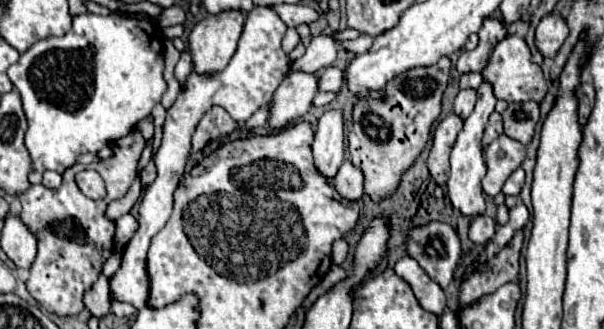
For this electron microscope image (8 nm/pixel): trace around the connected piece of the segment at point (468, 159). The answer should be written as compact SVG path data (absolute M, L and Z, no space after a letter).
M481 83L481 87L477 89L477 105L475 111L465 119L465 125L461 129L461 133L457 135L457 141L453 145L451 151L451 175L447 181L447 197L451 201L451 205L465 217L477 217L485 213L485 199L483 199L483 189L481 189L481 181L487 173L487 163L483 157L483 145L481 145L481 137L483 137L483 129L485 123L489 119L489 115L495 111L495 95L489 83Z

